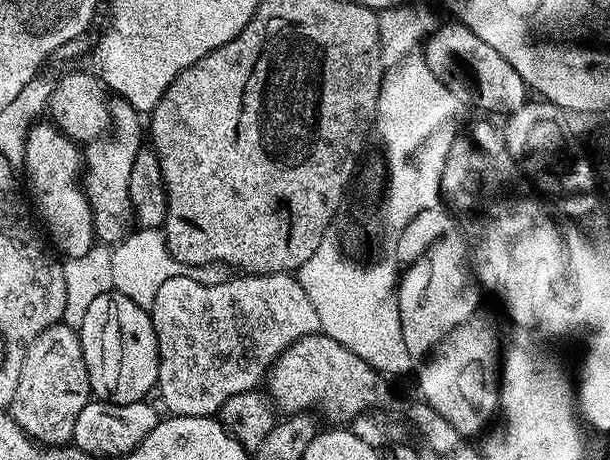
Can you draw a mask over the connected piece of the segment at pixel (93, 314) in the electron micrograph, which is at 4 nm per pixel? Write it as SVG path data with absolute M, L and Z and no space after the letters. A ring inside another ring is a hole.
M118 291L103 293L103 297L93 302L83 316L83 325L79 329L83 357L87 361L89 374L89 390L98 400L127 405L129 402L144 400L157 386L159 373L159 353L157 338L153 328L153 316L146 308L135 305L131 297L123 297Z

